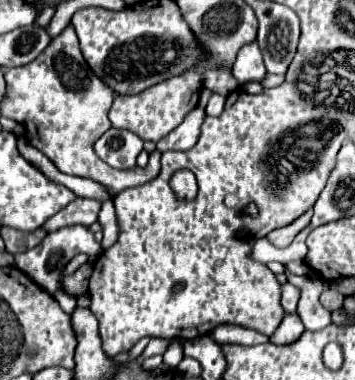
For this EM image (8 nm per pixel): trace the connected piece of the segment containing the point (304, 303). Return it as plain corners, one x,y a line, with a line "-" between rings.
287,274
288,281
296,286
301,294
298,301
298,316
302,318
302,324
306,330
322,330
332,322
330,310
326,310
320,304
320,294
326,288
326,282
313,280
307,276

